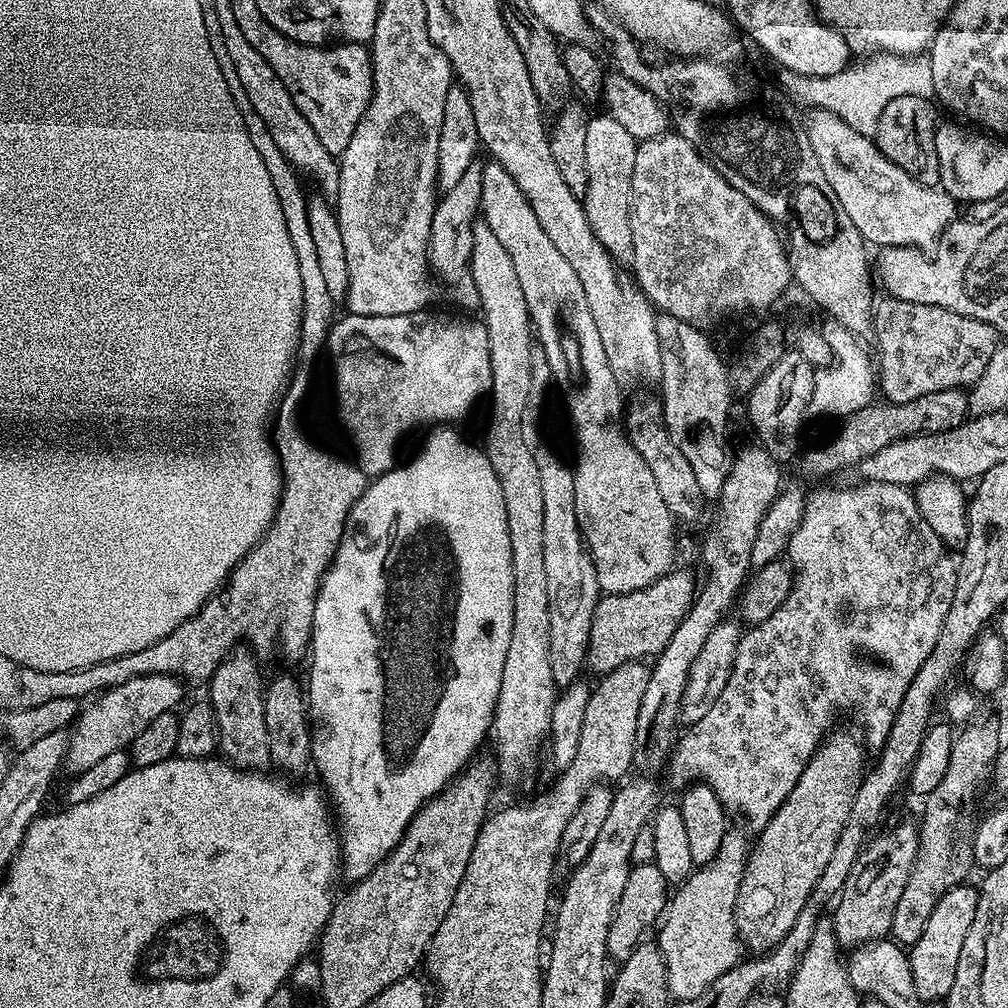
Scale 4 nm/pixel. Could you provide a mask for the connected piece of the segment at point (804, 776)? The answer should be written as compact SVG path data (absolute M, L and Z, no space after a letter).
M839 728L825 736L820 747L808 760L808 765L802 770L794 790L790 790L786 802L778 806L770 822L766 822L763 828L759 829L760 841L757 844L755 841L754 847L749 851L748 864L744 867L744 877L736 895L736 932L747 947L749 944L753 948L753 953L768 953L786 938L786 934L797 921L798 914L806 906L827 862L833 857L834 846L837 845L839 835L850 818L851 804L866 773L866 748L857 733L856 737L854 733Z

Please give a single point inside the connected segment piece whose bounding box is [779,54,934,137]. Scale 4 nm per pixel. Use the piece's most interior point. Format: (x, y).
(858, 95)

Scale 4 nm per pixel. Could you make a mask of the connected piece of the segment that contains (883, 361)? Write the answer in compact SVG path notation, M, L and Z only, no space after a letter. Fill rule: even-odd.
M884 298L874 308L874 341L880 351L878 358L878 384L889 401L894 404L910 402L914 398L922 398L922 394L930 394L947 388L967 389L975 384L977 378L986 370L990 358L998 347L998 333L994 326L982 322L978 318L970 318L962 314L954 314L954 310L946 310L942 306L926 306L905 300Z

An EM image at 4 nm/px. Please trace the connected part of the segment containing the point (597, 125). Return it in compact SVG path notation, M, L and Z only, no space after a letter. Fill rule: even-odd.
M607 114L593 115L586 126L586 174L588 185L582 198L584 213L594 230L594 238L617 262L628 262L634 250L632 233L632 187L634 158L638 141Z

